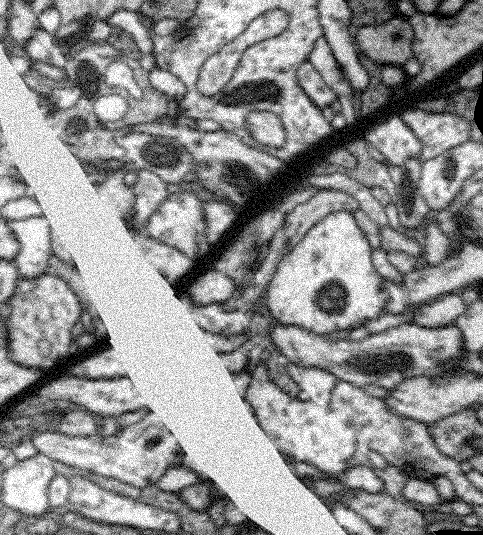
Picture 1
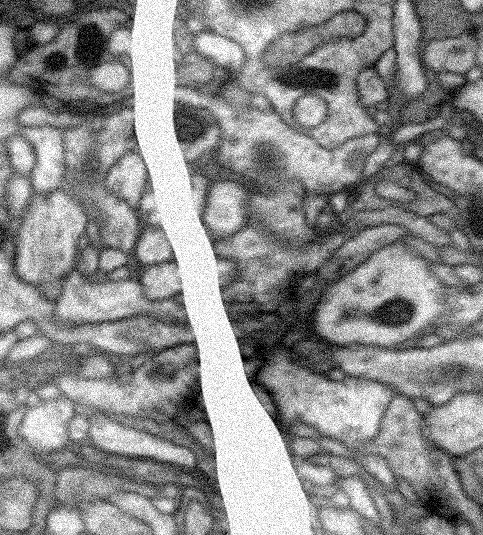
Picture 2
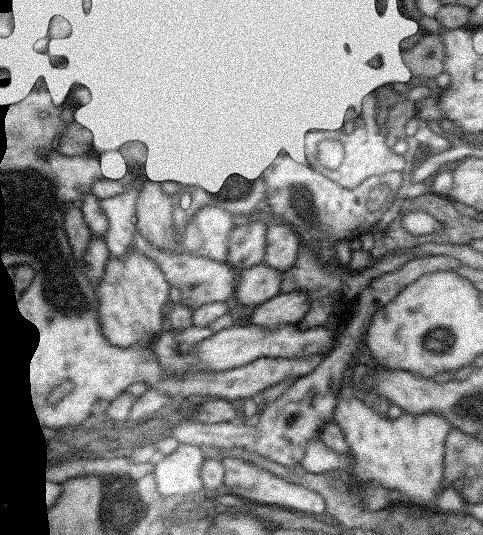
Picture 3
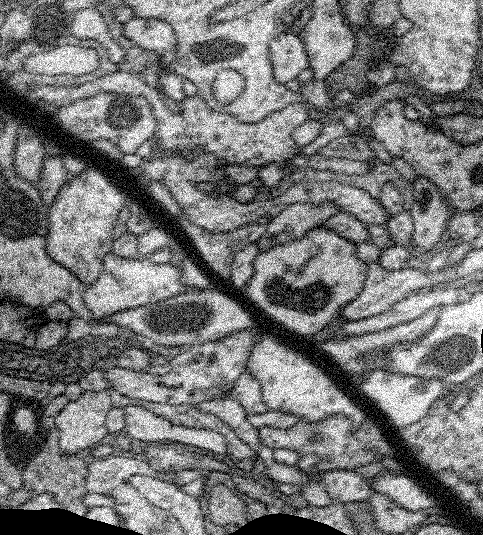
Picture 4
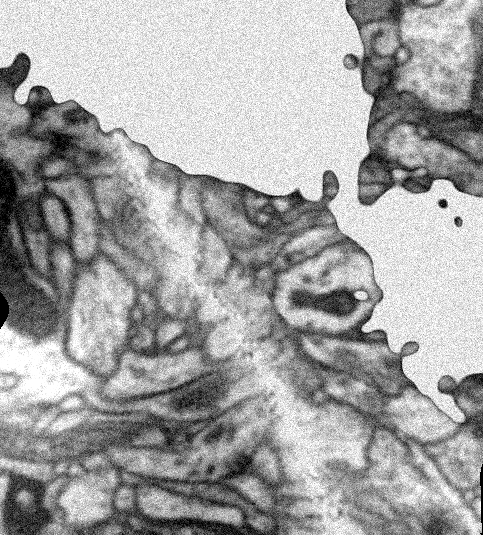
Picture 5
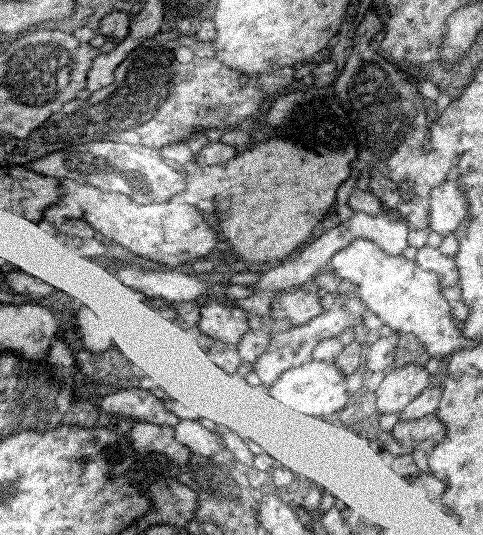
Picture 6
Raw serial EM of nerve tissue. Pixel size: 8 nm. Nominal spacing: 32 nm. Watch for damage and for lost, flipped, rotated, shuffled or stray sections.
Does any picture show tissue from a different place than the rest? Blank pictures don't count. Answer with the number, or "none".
6

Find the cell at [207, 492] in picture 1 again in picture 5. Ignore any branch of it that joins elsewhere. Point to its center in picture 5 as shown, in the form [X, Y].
[253, 488]

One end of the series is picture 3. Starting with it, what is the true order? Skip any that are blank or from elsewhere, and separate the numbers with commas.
3, 1, 2, 5, 4

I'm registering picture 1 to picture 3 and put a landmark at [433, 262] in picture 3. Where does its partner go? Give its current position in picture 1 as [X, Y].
[340, 197]

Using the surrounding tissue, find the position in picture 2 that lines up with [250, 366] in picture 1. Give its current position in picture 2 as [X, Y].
[261, 352]

